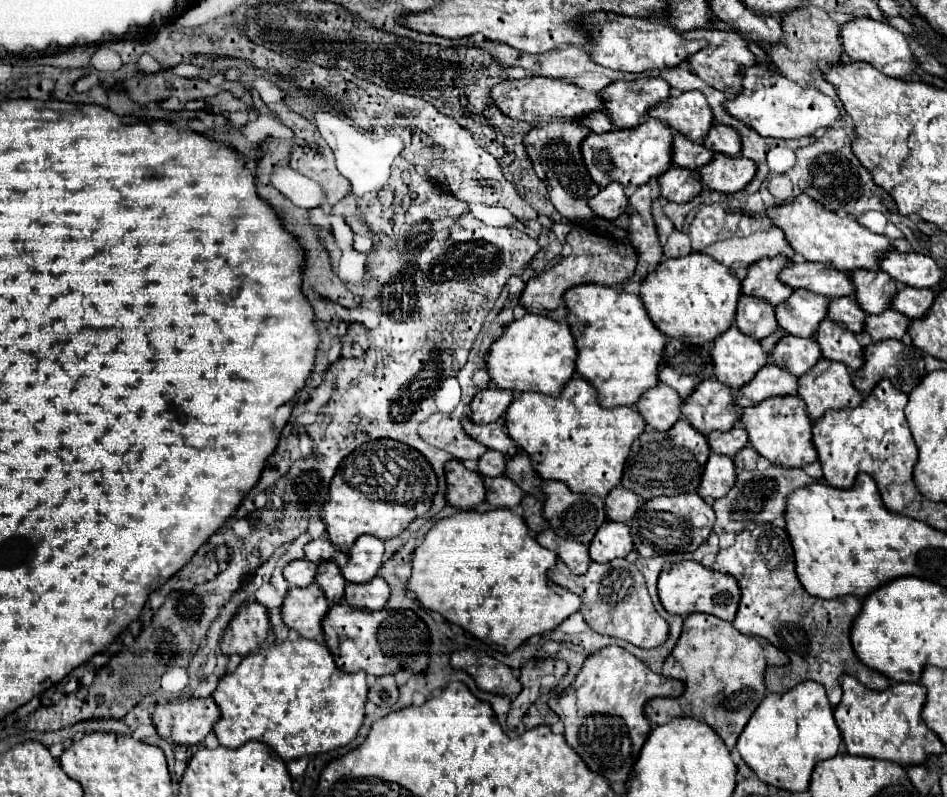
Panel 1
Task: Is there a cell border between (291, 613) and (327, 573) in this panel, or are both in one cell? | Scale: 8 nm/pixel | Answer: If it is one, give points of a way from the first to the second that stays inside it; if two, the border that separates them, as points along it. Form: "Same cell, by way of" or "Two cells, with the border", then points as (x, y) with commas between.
Two cells, with the border (315, 583), (318, 583), (319, 587), (322, 588), (322, 590), (325, 592), (326, 598), (329, 600), (329, 603), (331, 603), (331, 605)

